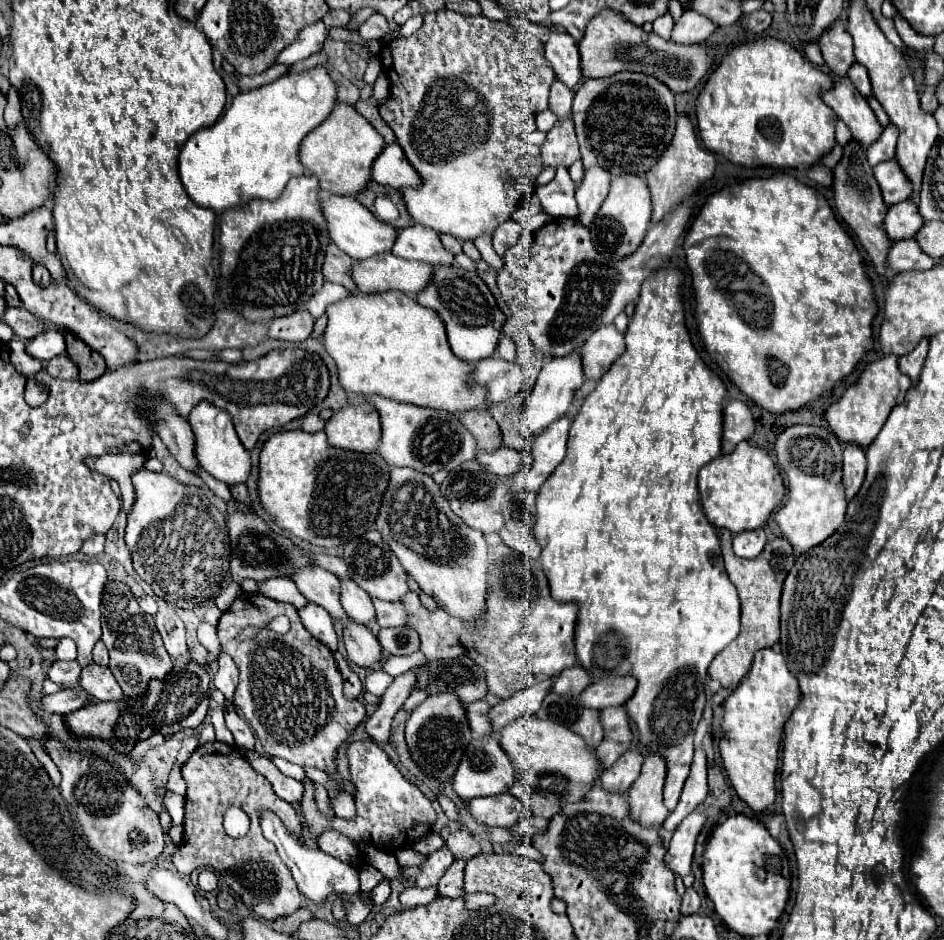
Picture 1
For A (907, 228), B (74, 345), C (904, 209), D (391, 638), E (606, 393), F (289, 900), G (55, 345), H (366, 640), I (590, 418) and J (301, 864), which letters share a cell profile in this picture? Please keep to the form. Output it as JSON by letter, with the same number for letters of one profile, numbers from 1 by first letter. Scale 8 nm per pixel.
{"A":1,"B":2,"C":1,"D":3,"E":4,"F":5,"G":6,"H":7,"I":4,"J":8}

